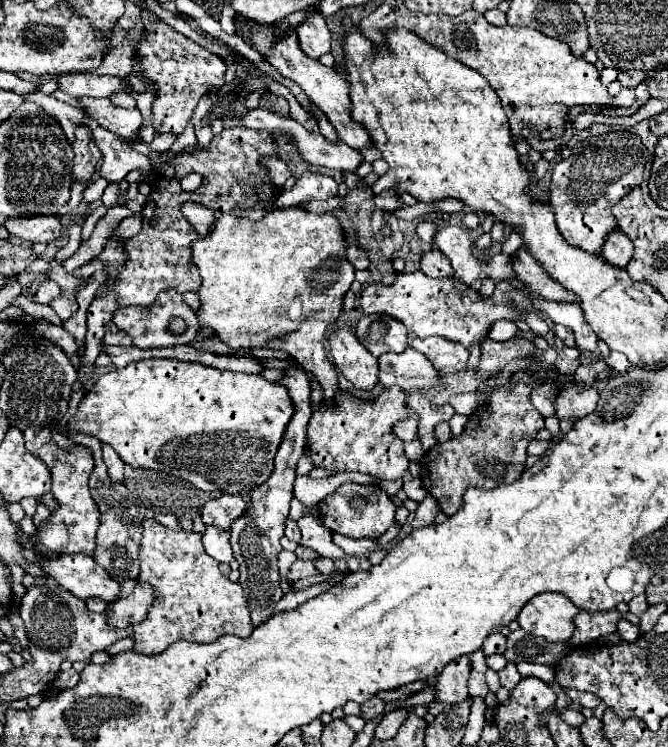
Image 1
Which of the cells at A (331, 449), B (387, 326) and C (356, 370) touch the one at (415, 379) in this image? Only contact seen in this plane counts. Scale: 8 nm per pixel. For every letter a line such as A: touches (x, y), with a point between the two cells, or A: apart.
A: touches (396, 387)
B: touches (394, 352)
C: touches (378, 370)

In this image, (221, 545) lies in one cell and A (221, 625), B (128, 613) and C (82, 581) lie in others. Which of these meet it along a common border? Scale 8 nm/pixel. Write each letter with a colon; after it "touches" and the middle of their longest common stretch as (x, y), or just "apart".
A: touches (207, 552)
B: apart
C: apart

